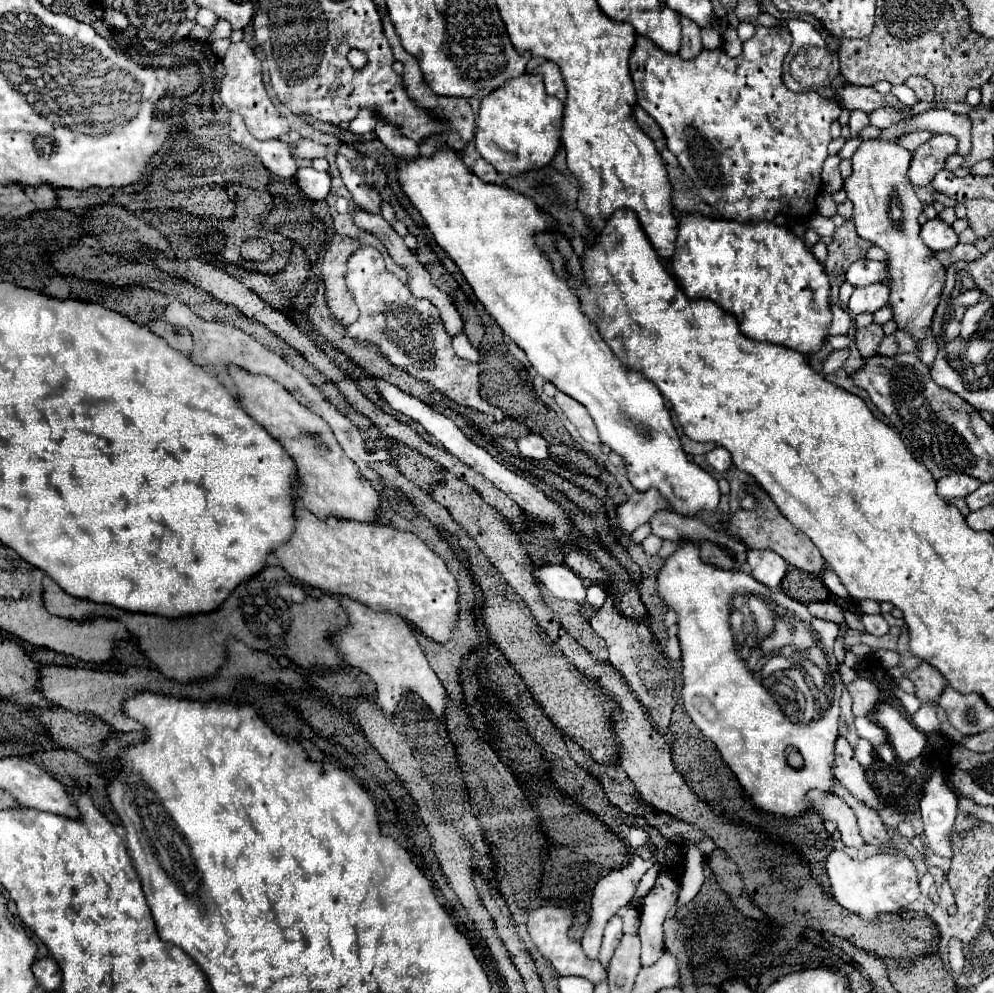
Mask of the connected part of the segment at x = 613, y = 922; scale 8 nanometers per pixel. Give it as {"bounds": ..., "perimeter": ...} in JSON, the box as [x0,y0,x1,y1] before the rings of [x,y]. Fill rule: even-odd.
{"bounds":[598,915,622,971],"perimeter":[[[616,915],[610,919],[610,923],[606,925],[606,931],[604,931],[604,941],[602,941],[602,951],[600,951],[600,957],[598,961],[604,965],[604,969],[608,971],[608,961],[616,949],[616,945],[620,943],[622,939],[622,919]]]}

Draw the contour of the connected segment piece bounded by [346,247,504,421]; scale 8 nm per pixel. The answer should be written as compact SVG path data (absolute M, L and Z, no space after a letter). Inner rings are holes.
M360 247L350 257L346 285L356 299L356 305L360 307L358 321L348 325L348 333L354 339L376 343L392 365L404 369L416 379L432 383L440 393L444 393L458 405L490 413L497 421L503 420L503 411L490 405L480 395L479 364L460 359L454 353L450 343L452 337L444 331L438 309L426 299L416 299L400 279L392 277L384 267L384 257L378 249Z

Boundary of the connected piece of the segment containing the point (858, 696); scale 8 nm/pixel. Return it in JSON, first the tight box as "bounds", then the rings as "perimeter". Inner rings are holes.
{"bounds":[846,677,880,717],"perimeter":[[[858,677],[852,683],[848,683],[846,689],[850,691],[850,695],[854,699],[852,711],[854,711],[856,717],[868,717],[874,711],[874,705],[878,705],[880,691],[872,681],[868,681],[864,677]]]}

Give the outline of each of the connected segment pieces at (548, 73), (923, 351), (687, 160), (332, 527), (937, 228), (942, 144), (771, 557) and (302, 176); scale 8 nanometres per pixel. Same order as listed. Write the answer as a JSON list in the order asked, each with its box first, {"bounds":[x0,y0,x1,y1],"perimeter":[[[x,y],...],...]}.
[{"bounds":[532,61,566,101],"perimeter":[[[544,61],[542,65],[538,65],[532,71],[532,75],[542,75],[542,81],[544,81],[548,95],[552,95],[560,101],[566,101],[566,85],[564,85],[564,79],[560,75],[558,65],[554,65],[552,61]]]},{"bounds":[918,333,936,367],"perimeter":[[[932,333],[926,335],[926,341],[924,341],[918,349],[920,349],[920,361],[922,361],[926,367],[930,367],[930,365],[934,363],[934,359],[936,359],[936,353],[934,353],[934,337],[932,337]]]},{"bounds":[630,27,840,223],"perimeter":[[[756,27],[756,33],[752,39],[748,39],[744,43],[742,55],[736,59],[728,59],[728,55],[722,49],[716,51],[706,51],[702,49],[702,53],[692,59],[692,61],[682,61],[678,55],[668,55],[664,51],[660,51],[650,39],[646,37],[636,37],[636,45],[630,57],[630,75],[636,83],[636,97],[640,107],[662,127],[662,133],[666,137],[668,149],[678,157],[682,169],[686,171],[686,175],[694,181],[694,185],[700,191],[700,197],[712,205],[714,209],[718,209],[718,215],[722,219],[728,221],[738,221],[738,223],[758,223],[758,221],[772,221],[776,215],[786,215],[786,217],[794,217],[794,219],[810,219],[812,211],[816,209],[816,195],[822,191],[822,163],[828,157],[828,143],[832,141],[830,137],[830,125],[832,121],[838,119],[840,115],[840,107],[838,103],[828,97],[818,95],[816,91],[812,93],[792,93],[784,83],[782,83],[782,61],[790,49],[792,37],[788,33],[788,29],[782,27]]]},{"bounds":[274,507,458,643],"perimeter":[[[296,507],[298,523],[290,543],[274,551],[274,557],[294,579],[330,595],[344,595],[374,609],[402,617],[436,643],[448,643],[458,619],[458,581],[438,557],[414,533],[386,525],[358,521],[320,521],[304,507]]]},{"bounds":[920,219,958,251],"perimeter":[[[932,219],[926,221],[926,225],[922,225],[920,237],[924,241],[924,245],[930,251],[948,251],[958,243],[958,235],[954,233],[954,229],[950,225],[946,225],[942,219]]]},{"bounds":[908,135,958,187],"perimeter":[[[934,135],[928,143],[920,145],[908,169],[908,179],[912,185],[928,187],[938,171],[944,169],[946,159],[958,151],[958,139],[952,135]]]},{"bounds":[748,549,788,589],"perimeter":[[[750,549],[748,565],[750,565],[750,575],[770,589],[780,587],[780,581],[788,569],[788,563],[770,549]]]},{"bounds":[296,167,330,199],"perimeter":[[[312,167],[306,169],[298,169],[296,173],[298,185],[300,189],[310,197],[310,199],[326,199],[326,195],[330,193],[330,175],[328,173],[320,173]]]}]

